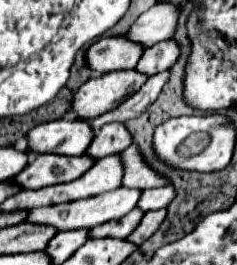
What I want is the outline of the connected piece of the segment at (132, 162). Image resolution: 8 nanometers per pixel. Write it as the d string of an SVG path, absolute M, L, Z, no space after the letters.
M136 144L122 150L120 160L124 160L124 180L122 180L124 188L146 190L146 188L160 188L160 186L168 184L168 180L164 176L160 176L148 164L144 164Z

